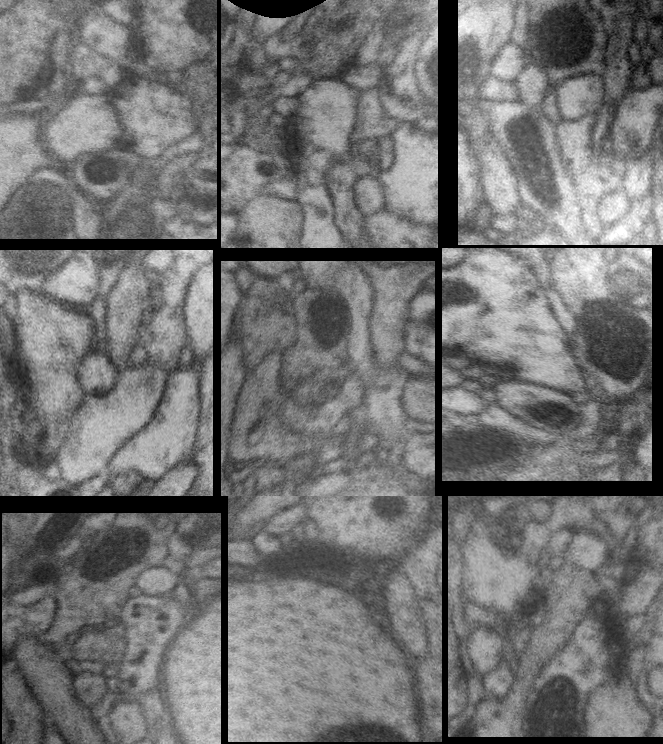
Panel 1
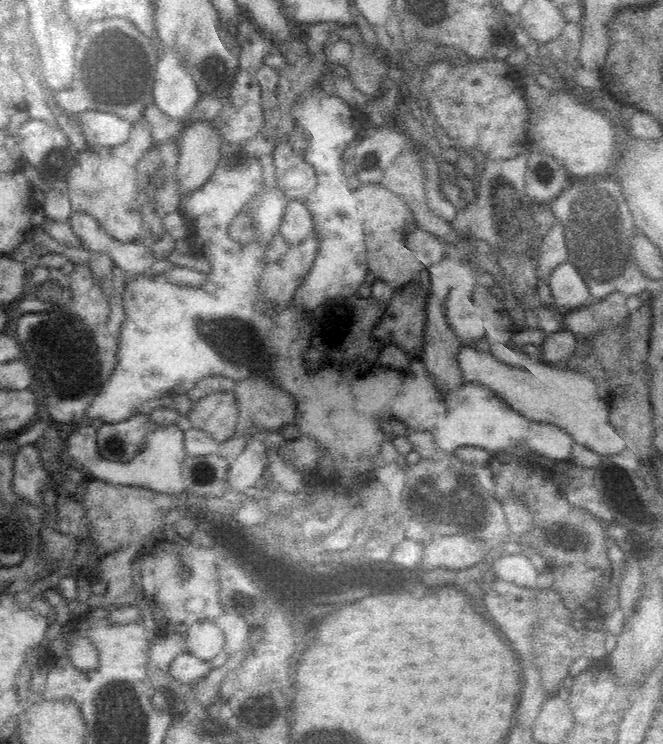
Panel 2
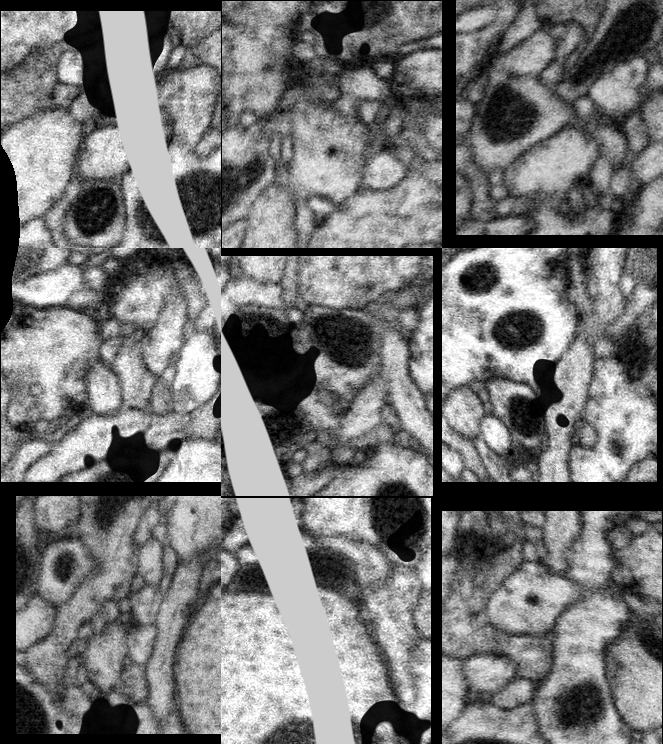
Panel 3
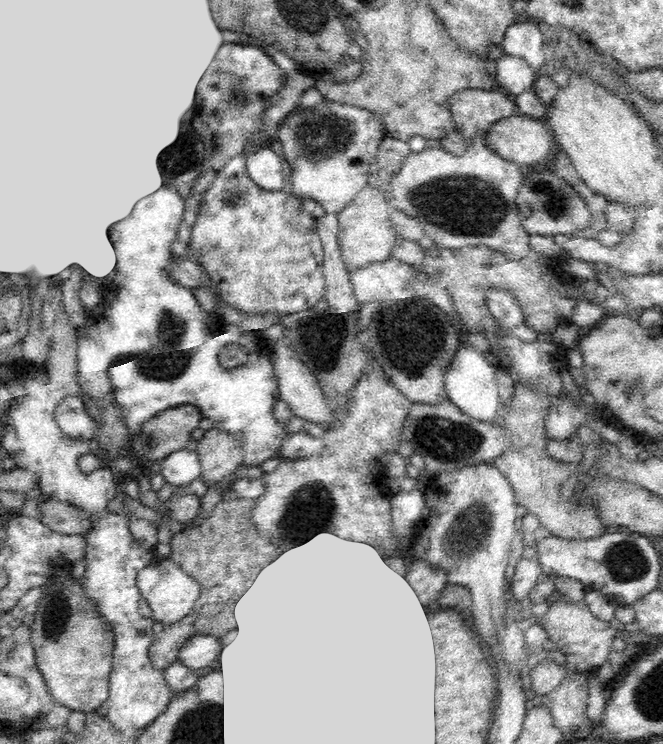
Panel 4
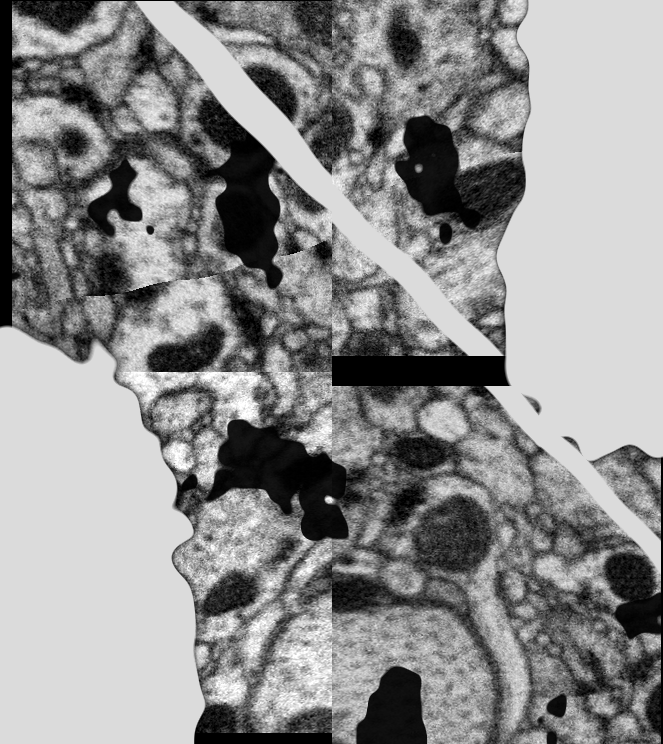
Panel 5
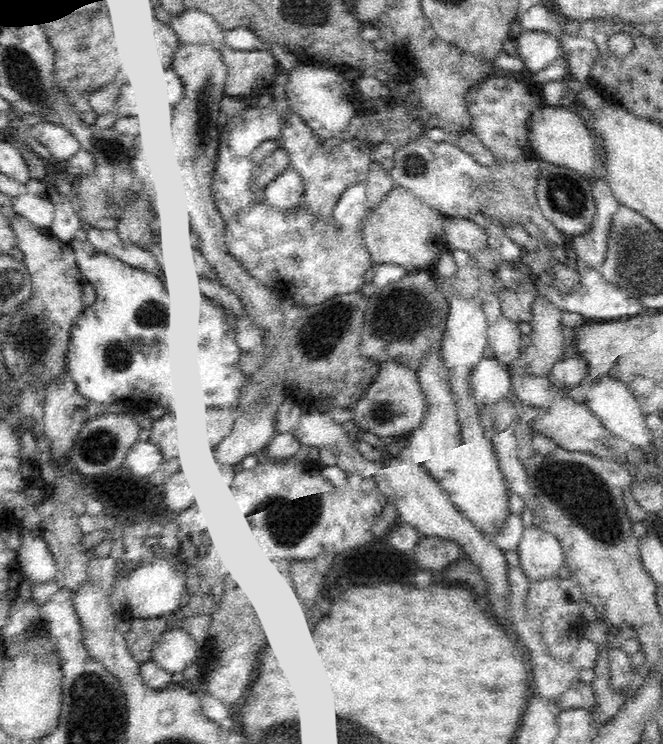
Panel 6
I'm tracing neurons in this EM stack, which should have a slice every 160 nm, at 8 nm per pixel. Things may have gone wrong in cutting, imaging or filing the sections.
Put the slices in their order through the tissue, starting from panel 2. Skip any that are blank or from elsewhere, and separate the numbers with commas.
2, 1, 6, 3, 4, 5

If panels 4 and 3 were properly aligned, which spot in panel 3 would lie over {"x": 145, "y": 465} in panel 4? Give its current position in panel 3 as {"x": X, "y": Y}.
{"x": 528, "y": 440}

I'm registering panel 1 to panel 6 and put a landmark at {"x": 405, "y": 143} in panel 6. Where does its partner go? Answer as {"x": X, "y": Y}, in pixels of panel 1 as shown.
{"x": 259, "y": 156}

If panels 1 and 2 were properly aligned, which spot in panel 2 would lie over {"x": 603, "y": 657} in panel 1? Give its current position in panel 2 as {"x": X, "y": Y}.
{"x": 70, "y": 657}

